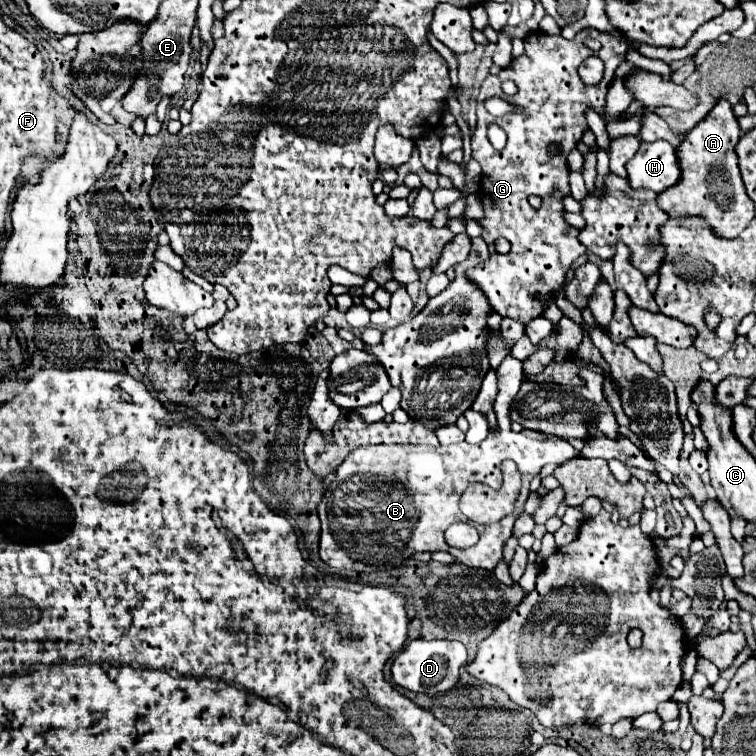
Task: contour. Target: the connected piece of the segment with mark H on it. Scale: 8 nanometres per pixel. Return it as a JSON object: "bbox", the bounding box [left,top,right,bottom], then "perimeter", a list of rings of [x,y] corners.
{"bbox":[626,140,680,194],"perimeter":[[[666,140],[642,142],[634,158],[626,164],[628,182],[634,190],[646,188],[656,194],[674,186],[680,180],[674,146]]]}

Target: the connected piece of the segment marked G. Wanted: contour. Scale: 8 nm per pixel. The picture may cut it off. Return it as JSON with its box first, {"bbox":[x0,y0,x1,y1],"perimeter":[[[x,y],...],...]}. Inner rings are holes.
{"bbox":[468,30,628,322],"perimeter":[[[582,30],[574,40],[534,32],[524,38],[524,44],[524,54],[508,68],[504,68],[498,76],[490,74],[482,82],[478,96],[478,126],[472,136],[472,158],[476,158],[482,166],[478,198],[486,214],[480,224],[484,226],[482,238],[490,248],[490,260],[468,270],[468,278],[480,286],[490,306],[498,314],[516,318],[520,322],[528,322],[542,314],[544,306],[534,300],[532,294],[538,292],[546,300],[548,296],[558,292],[564,286],[566,272],[572,262],[586,252],[584,244],[580,244],[580,240],[576,238],[578,230],[568,226],[562,218],[562,198],[570,192],[570,170],[566,156],[576,146],[582,132],[588,128],[584,110],[594,108],[596,112],[602,112],[604,96],[614,78],[614,70],[624,60],[624,54],[628,50],[622,40],[616,40],[598,30]],[[584,38],[600,40],[602,48],[598,52],[590,50],[584,44]],[[588,56],[598,56],[604,62],[604,78],[596,86],[586,86],[576,72],[582,60],[586,60]],[[504,80],[514,80],[514,84],[518,86],[518,92],[514,96],[506,96],[502,92],[500,84]],[[490,96],[498,96],[526,108],[526,114],[520,114],[520,124],[516,124],[518,114],[494,118],[494,124],[498,124],[508,136],[508,144],[502,152],[494,150],[486,136],[490,114],[484,108],[484,100],[488,100]],[[552,146],[556,146],[560,154],[552,154]],[[530,194],[542,198],[542,206],[538,210],[528,204]],[[500,236],[504,236],[511,244],[511,250],[507,254],[498,254],[494,248],[494,242]]]}

